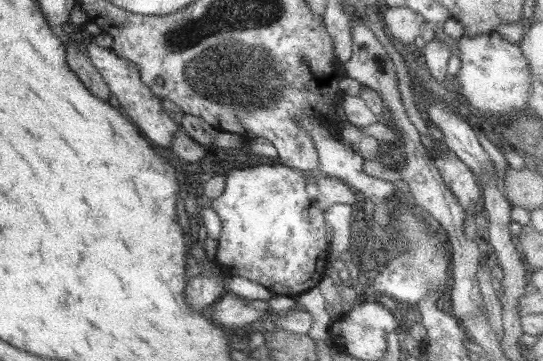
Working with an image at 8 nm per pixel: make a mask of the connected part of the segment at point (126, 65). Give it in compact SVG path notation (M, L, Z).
M92 40L87 46L87 55L91 59L93 66L97 67L99 74L105 79L109 90L115 98L119 101L120 109L123 111L129 120L133 121L138 126L139 130L159 146L165 148L171 147L171 142L175 138L175 132L181 130L180 125L177 124L171 117L164 111L164 100L153 94L140 78L139 69L131 61L117 56L111 48L105 48Z

